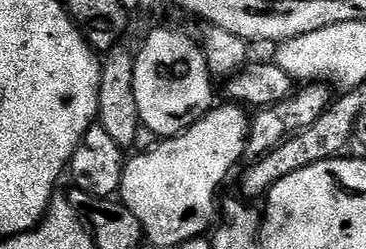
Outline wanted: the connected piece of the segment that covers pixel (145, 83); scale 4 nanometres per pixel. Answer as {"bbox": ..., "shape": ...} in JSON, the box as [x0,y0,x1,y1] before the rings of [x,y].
{"bbox":[134,27,210,137],"shape":[[[162,27],[146,39],[146,44],[134,57],[136,109],[140,109],[142,125],[152,129],[156,137],[169,137],[187,131],[206,115],[206,90],[210,83],[202,79],[206,62],[203,44],[186,31]]]}

